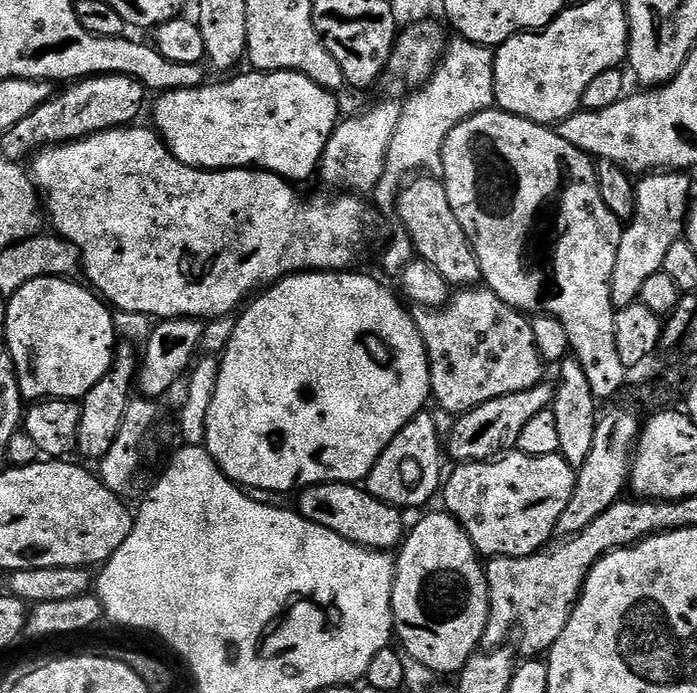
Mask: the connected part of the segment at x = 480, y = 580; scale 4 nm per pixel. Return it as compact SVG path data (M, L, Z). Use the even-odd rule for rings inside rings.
M446 510L439 511L422 517L413 528L411 525L410 531L399 545L400 556L395 557L392 622L395 639L398 644L400 640L399 647L409 657L412 655L422 667L429 668L432 672L458 674L481 647L490 614L490 594L488 579L484 573L485 565L480 553L470 542L466 530Z

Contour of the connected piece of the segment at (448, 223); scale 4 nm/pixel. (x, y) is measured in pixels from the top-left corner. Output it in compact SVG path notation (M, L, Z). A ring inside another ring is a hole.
M420 174L409 179L396 198L396 216L410 234L415 255L435 266L450 286L476 286L481 283L478 258L468 241L466 230L462 230L462 222L454 218L443 179L432 174Z

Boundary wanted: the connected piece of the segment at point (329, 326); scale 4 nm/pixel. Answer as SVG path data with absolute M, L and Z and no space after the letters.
M309 270L276 281L263 294L257 295L252 305L239 313L234 334L219 357L220 373L214 398L210 402L210 414L206 414L206 438L204 444L221 468L235 484L245 489L257 487L261 490L293 492L310 487L311 484L356 484L367 481L374 462L390 446L394 434L410 422L418 413L425 411L429 403L432 387L428 355L420 337L418 326L412 321L412 313L396 301L396 296L388 288L383 288L372 276L363 276L357 270L342 272L318 272Z

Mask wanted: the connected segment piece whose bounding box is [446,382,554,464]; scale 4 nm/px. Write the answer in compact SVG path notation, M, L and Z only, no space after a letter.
M548 382L535 384L530 390L518 390L518 394L506 394L502 398L494 398L490 402L486 402L482 406L478 406L474 410L463 413L453 423L451 432L446 436L446 452L449 457L453 456L453 461L461 464L477 464L479 460L495 460L515 449L518 442L518 434L522 434L522 426L526 426L526 422L530 422L530 418L534 418L534 414L542 414L549 411L552 407L554 399L553 385Z

